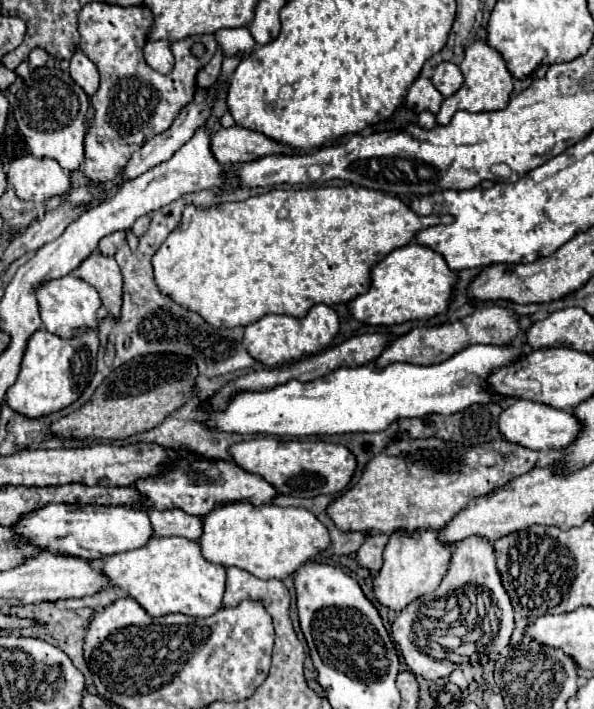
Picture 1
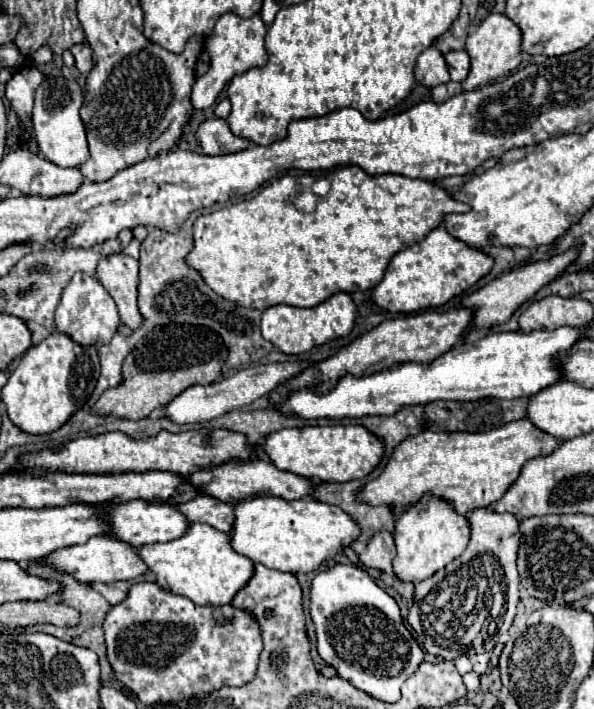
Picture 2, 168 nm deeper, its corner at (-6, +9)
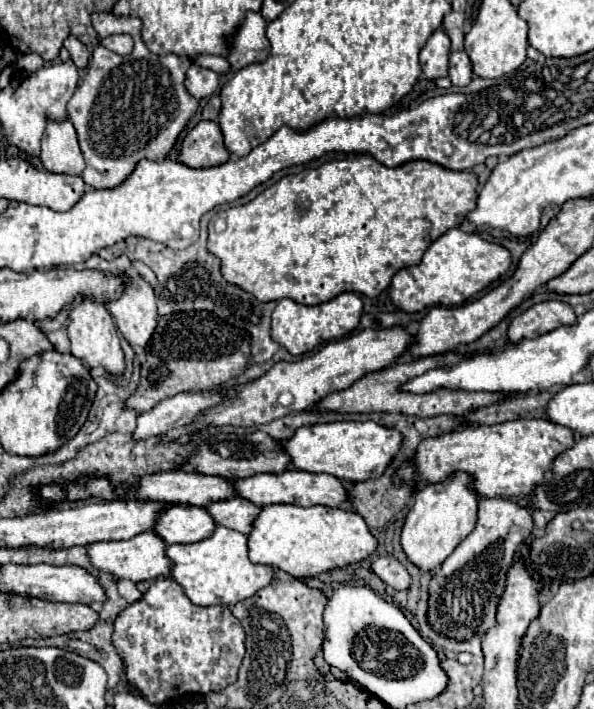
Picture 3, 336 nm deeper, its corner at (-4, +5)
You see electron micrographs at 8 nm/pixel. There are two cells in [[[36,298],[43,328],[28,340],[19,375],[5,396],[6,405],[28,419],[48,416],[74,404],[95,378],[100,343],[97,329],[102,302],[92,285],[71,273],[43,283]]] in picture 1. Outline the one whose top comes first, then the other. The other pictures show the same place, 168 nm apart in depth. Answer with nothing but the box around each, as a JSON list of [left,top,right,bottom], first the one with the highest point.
[[36,273,102,339],[6,328,99,419]]

